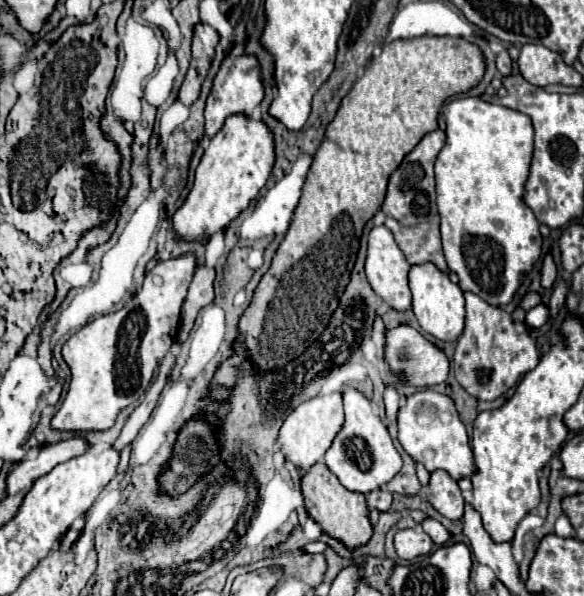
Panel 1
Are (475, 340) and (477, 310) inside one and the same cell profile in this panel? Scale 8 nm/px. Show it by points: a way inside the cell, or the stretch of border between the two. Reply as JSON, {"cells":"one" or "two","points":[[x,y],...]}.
{"cells":"one","points":[[468,338]]}

